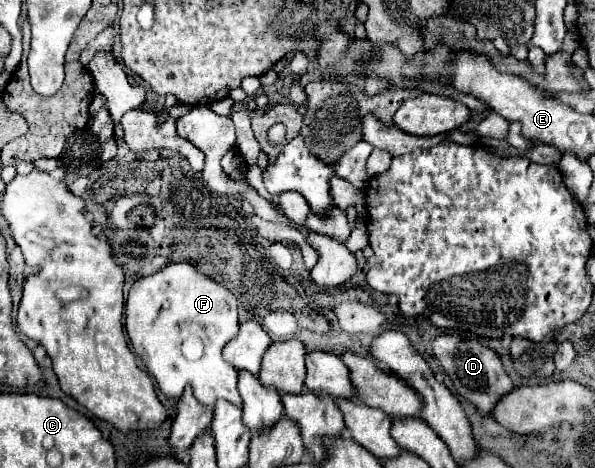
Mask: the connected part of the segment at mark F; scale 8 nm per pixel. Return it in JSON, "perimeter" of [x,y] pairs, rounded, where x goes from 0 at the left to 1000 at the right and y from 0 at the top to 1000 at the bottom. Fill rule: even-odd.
{"perimeter":[[[316,560],[282,564],[276,577],[252,585],[252,590],[239,590],[222,607],[208,671],[212,671],[208,701],[218,718],[225,756],[232,756],[245,791],[262,808],[266,829],[282,850],[303,850],[309,825],[319,821],[329,855],[339,859],[343,868],[360,872],[363,855],[370,850],[397,868],[407,868],[407,850],[397,829],[400,795],[390,782],[383,782],[383,774],[376,774],[373,765],[376,735],[387,722],[393,722],[400,709],[400,645],[397,645],[397,632],[383,615],[343,590],[329,568]]]}

